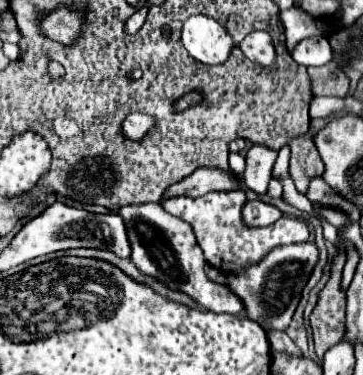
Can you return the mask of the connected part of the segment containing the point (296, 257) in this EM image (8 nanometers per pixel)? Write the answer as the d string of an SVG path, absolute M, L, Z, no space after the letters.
M314 242L304 244L290 244L290 246L278 246L276 250L270 250L256 266L246 266L244 270L238 270L236 274L214 274L212 278L216 282L226 284L242 302L244 302L244 314L260 324L266 334L272 330L286 330L292 314L298 306L300 292L316 264L318 250Z

